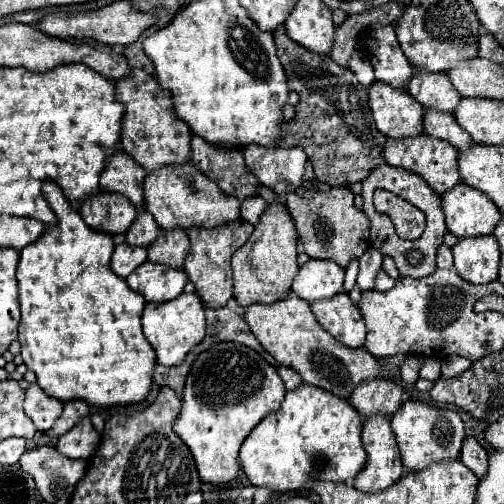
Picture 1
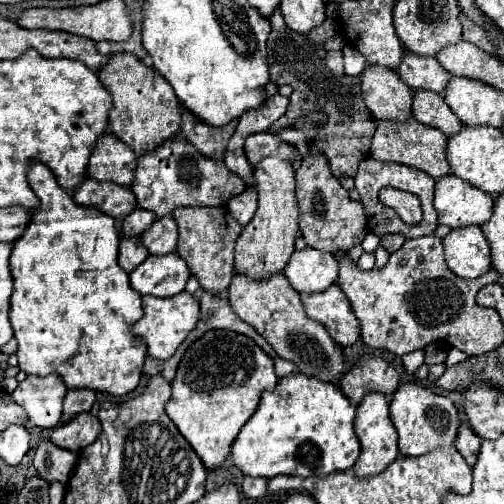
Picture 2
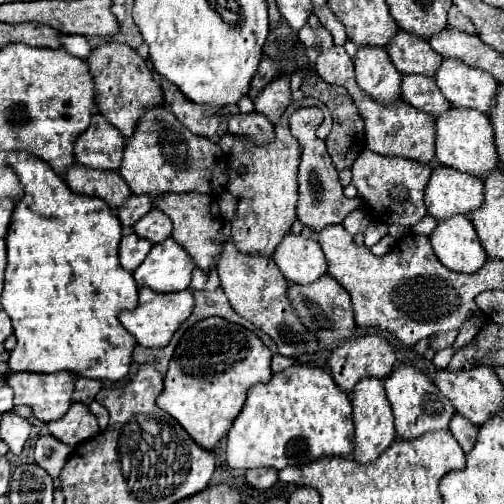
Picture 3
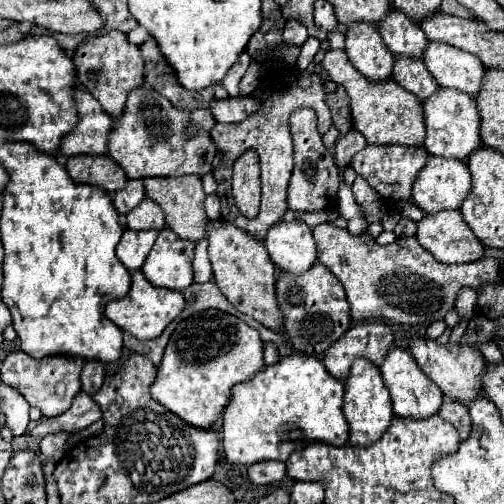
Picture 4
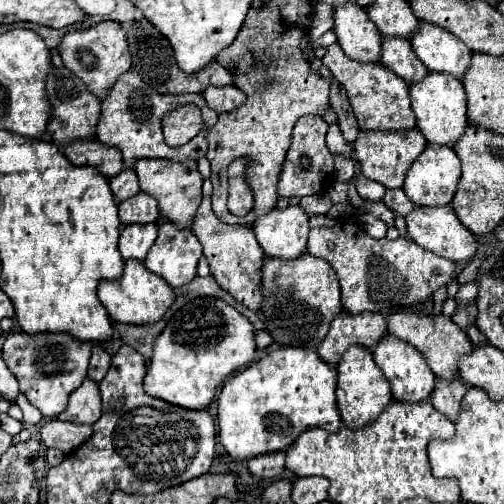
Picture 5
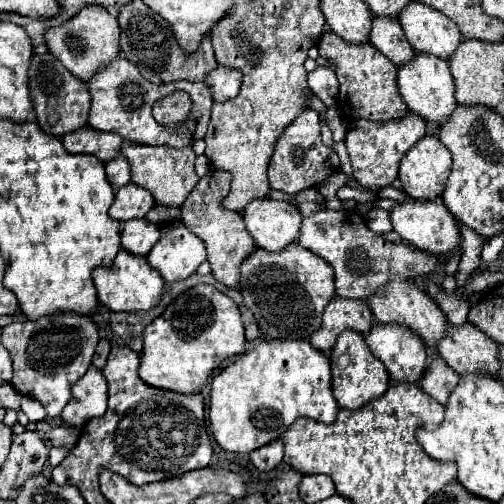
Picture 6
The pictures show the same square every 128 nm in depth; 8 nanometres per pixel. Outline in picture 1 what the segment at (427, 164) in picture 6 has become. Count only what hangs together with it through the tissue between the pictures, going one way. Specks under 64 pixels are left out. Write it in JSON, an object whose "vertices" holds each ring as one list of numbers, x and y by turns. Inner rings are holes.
{"vertices":[[464,182,442,194,442,212,448,230,458,238,492,234,502,218,498,206,484,192]]}

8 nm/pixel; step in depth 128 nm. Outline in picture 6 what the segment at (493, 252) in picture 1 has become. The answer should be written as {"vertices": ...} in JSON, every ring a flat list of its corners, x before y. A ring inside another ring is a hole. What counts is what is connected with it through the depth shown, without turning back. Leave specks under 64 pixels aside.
{"vertices":[[416,200,416,202,408,202,408,204,396,204,394,210,390,210,390,224,392,224,392,230,402,240,406,240,422,250,428,250,430,254,446,254,460,244,458,222,442,202]]}

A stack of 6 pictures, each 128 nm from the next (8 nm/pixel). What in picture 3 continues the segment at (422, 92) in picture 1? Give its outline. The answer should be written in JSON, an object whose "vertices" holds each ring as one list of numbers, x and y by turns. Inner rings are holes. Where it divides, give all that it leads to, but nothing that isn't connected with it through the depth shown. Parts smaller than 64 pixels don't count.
{"vertices":[[398,30,390,38,386,52,392,58,392,62,400,74,434,76,434,72,442,60,440,54,432,52,430,44,424,38,412,34,412,32,406,32,406,30]]}

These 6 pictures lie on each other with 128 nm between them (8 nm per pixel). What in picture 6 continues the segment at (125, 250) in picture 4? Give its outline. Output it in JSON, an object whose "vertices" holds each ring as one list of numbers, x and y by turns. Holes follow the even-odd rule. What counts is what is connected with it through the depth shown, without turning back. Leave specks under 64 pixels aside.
{"vertices":[[134,218,124,224,122,248,132,254,146,256,152,250,152,246,156,244,158,236,160,236,160,232,154,222,148,222,144,218]]}

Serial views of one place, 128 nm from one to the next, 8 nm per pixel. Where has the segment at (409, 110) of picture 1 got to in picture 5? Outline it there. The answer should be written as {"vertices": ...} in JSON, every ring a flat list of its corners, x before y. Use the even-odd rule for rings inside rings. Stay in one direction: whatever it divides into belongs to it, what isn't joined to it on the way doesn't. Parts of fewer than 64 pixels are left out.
{"vertices":[[358,4,334,6,334,32,342,50,360,62,378,62,382,36]]}

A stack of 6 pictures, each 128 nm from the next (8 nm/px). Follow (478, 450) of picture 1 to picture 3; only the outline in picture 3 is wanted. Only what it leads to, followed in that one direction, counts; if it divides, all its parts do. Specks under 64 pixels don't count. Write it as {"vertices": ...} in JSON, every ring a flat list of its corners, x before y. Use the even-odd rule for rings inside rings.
{"vertices":[[458,412,450,420,450,432,456,436,456,440,460,442,464,452,470,452,474,448,476,436,478,436,478,426,472,424,470,420,466,420,464,416,460,416]]}

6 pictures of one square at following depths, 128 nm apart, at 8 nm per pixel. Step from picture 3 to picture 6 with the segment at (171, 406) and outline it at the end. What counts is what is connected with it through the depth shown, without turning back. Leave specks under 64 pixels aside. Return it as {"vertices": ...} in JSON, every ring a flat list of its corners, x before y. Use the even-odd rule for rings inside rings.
{"vertices":[[198,284,174,298,166,310,144,328,142,342,140,378,156,388,192,394,200,392,224,358,244,352,246,338,238,306,212,286]]}

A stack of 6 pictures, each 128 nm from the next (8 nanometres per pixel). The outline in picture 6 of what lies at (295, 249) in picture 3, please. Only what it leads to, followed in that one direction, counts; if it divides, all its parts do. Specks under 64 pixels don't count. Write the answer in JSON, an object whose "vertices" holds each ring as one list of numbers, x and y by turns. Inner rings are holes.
{"vertices":[[272,198,250,200,242,216,256,246,270,252,278,252,288,246,288,242,296,242,302,220,294,204]]}

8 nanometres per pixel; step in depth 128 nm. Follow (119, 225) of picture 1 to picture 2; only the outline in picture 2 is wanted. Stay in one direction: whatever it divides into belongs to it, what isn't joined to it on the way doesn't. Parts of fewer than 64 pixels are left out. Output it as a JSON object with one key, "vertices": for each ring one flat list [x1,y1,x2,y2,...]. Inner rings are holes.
{"vertices":[[84,178,80,188,74,190,74,200,82,206,94,206,100,212,122,220,136,208,136,198,130,188,124,188,116,182,100,182,94,178]]}

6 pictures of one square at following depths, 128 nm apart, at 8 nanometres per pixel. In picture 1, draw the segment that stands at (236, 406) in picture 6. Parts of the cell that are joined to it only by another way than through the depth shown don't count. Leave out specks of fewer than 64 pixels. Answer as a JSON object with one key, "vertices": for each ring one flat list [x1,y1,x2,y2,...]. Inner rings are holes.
{"vertices":[[300,384,288,390,280,408,264,416,246,436,240,448,240,466,254,486,274,488,276,492,298,490,308,480,344,482,366,464,360,432,362,416,346,398,312,384]]}

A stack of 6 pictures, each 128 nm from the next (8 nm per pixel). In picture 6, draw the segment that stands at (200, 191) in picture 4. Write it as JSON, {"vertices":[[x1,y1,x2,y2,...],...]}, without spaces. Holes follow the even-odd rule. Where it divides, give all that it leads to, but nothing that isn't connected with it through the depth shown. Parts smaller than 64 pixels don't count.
{"vertices":[[124,140,120,152,130,162,132,182,150,190,154,200,162,206,180,206,186,200,188,192,192,192,192,188,198,182,198,174,194,172,196,154,190,146,170,148,170,146,148,146,148,144,136,144,132,140]]}

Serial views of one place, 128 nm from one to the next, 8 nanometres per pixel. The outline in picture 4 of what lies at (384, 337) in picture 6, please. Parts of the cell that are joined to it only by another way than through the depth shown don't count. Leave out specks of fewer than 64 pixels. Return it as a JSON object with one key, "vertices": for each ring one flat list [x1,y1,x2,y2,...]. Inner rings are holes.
{"vertices":[[390,348,390,352,384,356,384,362,380,366,384,384,390,392,394,414,396,416,410,416,410,418,428,418,440,410,442,404,442,392,432,384,432,380,420,370,412,354,404,348]]}

